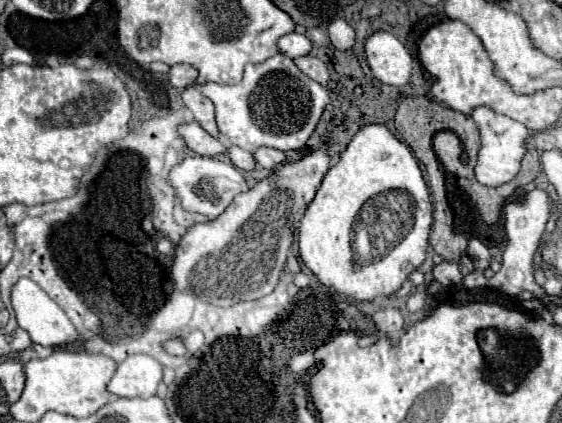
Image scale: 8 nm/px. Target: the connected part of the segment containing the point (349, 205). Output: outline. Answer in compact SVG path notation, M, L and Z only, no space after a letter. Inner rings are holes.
M365 125L365 127L361 127L361 129L357 131L357 135L355 135L355 137L351 139L351 143L347 145L347 149L341 153L337 165L333 165L333 167L325 173L323 183L321 183L321 187L317 189L315 199L309 203L309 207L307 207L307 211L305 211L303 219L301 219L301 225L299 225L299 255L301 255L301 259L305 261L305 265L319 277L319 281L321 281L323 285L335 289L337 293L347 295L347 297L353 299L353 301L373 301L373 299L377 299L377 297L393 297L393 295L401 289L401 285L405 283L405 279L425 261L425 253L427 253L427 247L429 247L431 223L433 223L433 203L431 203L431 195L429 195L427 183L425 183L425 179L423 179L423 173L421 173L421 169L419 169L419 163L417 163L417 159L413 157L413 151L411 151L403 141L399 141L385 125ZM385 191L393 191L393 195L395 195L395 237L389 237L389 235L393 235L393 227L391 227L391 223L393 223L393 211L391 211L391 205L375 205L375 197L373 197L373 195L379 195L379 193L385 193ZM383 237L389 237L389 239L385 239L385 245L387 245L387 251L385 251L385 253L381 253L381 251L383 251L383 249L381 249L381 247L383 247Z

